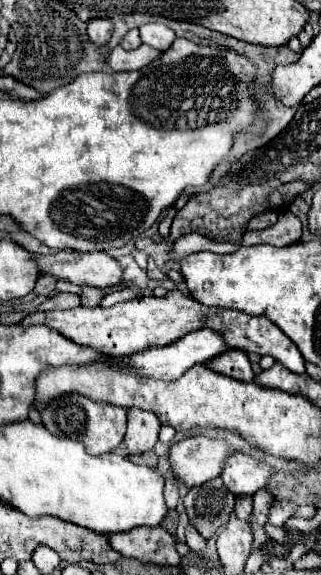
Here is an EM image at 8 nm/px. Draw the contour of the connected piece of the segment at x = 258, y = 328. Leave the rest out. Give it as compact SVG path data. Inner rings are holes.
M171 290L167 298L155 298L155 296L145 296L145 298L133 298L129 302L119 302L111 308L85 308L77 306L71 310L53 310L53 312L31 312L27 314L19 326L27 328L33 324L43 324L53 330L57 330L61 336L69 338L71 342L97 350L101 354L139 354L147 348L159 348L159 346L169 346L177 342L181 336L199 330L199 328L215 328L221 330L223 334L229 334L229 344L233 348L253 352L259 356L271 356L275 362L283 364L287 370L293 374L305 374L305 358L297 350L291 338L287 338L273 322L267 318L253 318L243 312L227 310L227 308L215 308L215 306L205 306L195 302L191 296L183 296L179 290Z

